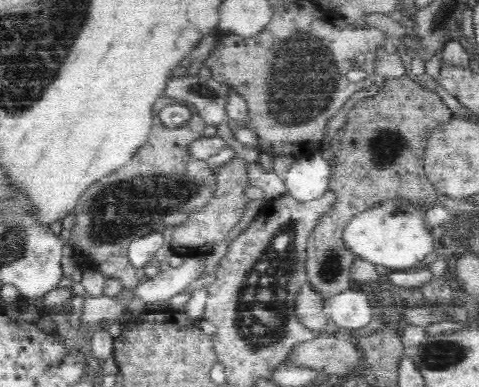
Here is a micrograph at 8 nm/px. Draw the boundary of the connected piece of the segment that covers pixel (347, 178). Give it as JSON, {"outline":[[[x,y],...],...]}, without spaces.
{"outline":[[[408,75],[385,80],[375,96],[357,102],[347,116],[338,153],[334,153],[334,165],[329,165],[331,174],[326,190],[335,195],[333,208],[318,220],[306,247],[308,281],[322,301],[353,286],[350,270],[356,255],[346,248],[341,237],[347,222],[357,213],[394,198],[410,200],[424,212],[438,203],[438,193],[423,169],[423,157],[429,136],[454,117],[442,98],[420,87]]]}

